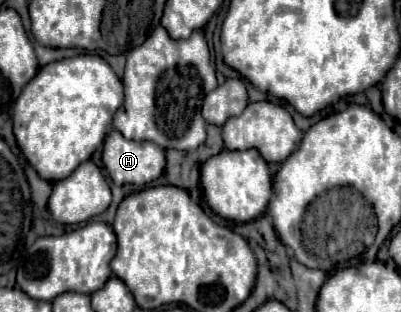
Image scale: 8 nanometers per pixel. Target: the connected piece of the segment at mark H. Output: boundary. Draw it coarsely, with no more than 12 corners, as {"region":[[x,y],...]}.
{"region":[[104,139],[102,163],[116,185],[148,185],[164,173],[150,141]]}

